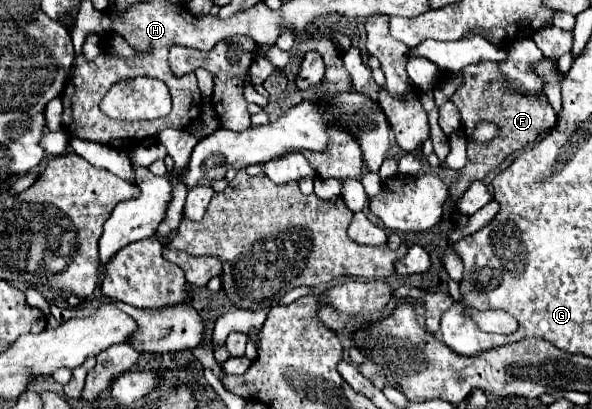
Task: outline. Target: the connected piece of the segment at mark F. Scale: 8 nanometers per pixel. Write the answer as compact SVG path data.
M481 62L481 64L469 65L460 72L461 76L465 76L463 86L457 90L457 94L451 96L451 100L455 102L455 106L459 108L461 116L463 116L463 132L467 134L467 130L471 130L473 124L481 122L481 120L495 122L501 128L501 132L487 146L473 146L473 142L467 142L469 162L465 164L463 170L459 170L457 182L451 182L451 186L449 186L453 200L461 198L471 182L483 180L507 156L521 152L531 142L537 142L557 124L557 114L553 112L545 94L531 98L531 96L521 96L517 92L511 92L503 86L503 78L499 74L497 62Z

